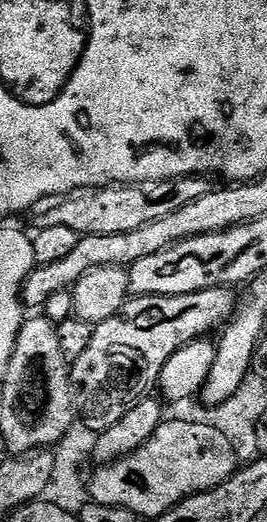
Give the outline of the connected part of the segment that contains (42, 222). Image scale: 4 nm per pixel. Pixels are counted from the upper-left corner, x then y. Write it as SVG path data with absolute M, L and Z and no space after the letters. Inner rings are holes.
M182 176L180 180L156 180L155 182L147 184L127 184L124 186L110 186L108 188L82 188L64 198L58 199L56 203L49 206L54 206L54 208L47 209L46 212L38 218L36 227L38 229L43 229L47 226L67 226L67 230L75 230L78 234L84 234L86 236L98 236L99 234L127 234L129 230L139 230L141 226L147 226L161 218L167 218L169 214L175 214L177 210L183 210L183 208L188 204L208 195L211 191L211 185L209 184L210 181L203 176Z

